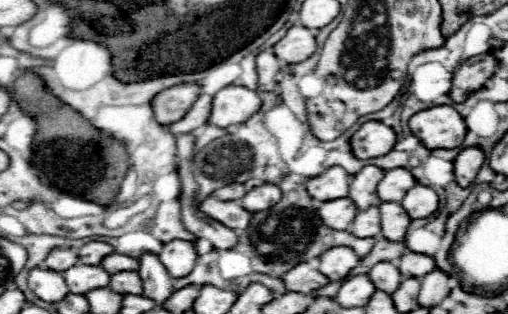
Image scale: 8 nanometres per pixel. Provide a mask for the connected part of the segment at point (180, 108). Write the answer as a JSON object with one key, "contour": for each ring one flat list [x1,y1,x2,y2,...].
{"contour":[[178,84,158,92,152,98,156,122,162,126,170,126,182,120,190,110,190,106,198,100,198,96,200,96,200,86,196,84]]}

